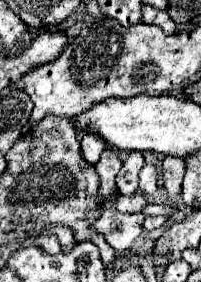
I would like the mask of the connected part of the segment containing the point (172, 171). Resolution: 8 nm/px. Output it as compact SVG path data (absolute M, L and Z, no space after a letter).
M165 157L161 171L163 171L165 191L167 191L167 203L173 203L181 195L185 161L177 161L177 157Z

